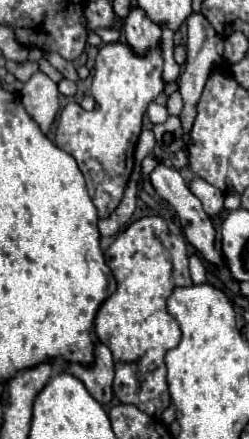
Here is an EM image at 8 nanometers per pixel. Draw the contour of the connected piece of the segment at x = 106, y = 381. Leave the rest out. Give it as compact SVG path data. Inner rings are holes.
M96 343L94 363L92 365L78 365L70 363L68 371L84 383L88 393L102 405L112 401L112 381L114 381L114 359L110 349L104 343Z

